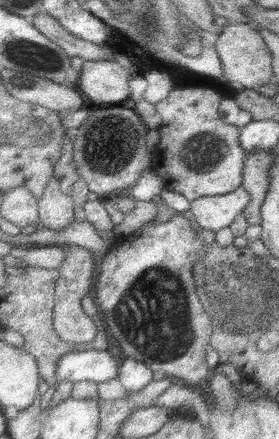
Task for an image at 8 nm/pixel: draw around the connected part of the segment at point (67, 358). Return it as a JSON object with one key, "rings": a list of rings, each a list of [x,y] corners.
{"rings":[[[82,349],[82,351],[68,351],[64,353],[54,371],[54,379],[58,385],[60,381],[94,381],[104,383],[118,377],[118,357],[110,357],[106,351],[96,349]]]}

